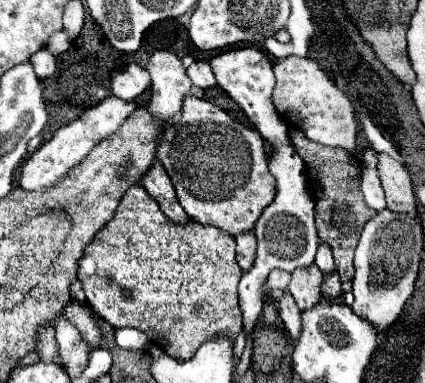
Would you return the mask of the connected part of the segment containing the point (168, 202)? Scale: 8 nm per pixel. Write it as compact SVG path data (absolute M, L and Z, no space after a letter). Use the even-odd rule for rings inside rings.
M161 162L153 164L153 168L143 176L141 186L157 200L163 214L167 218L171 218L171 222L179 222L179 224L189 222L189 216L187 216L187 212L183 212L183 206L179 204L179 200L175 196L175 188L173 188L167 172L163 170Z

